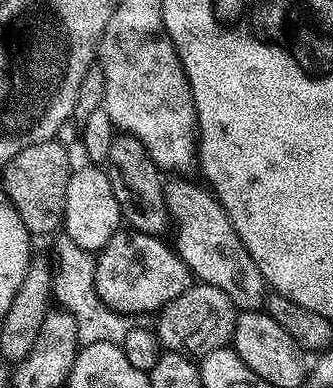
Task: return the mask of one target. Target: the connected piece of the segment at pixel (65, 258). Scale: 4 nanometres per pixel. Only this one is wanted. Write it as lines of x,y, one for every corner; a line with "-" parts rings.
64,232
56,235
57,270
55,266
55,296
61,300
60,305
75,316
77,324
77,341
81,346
115,342
120,344
131,328
130,315
121,314
106,304
97,291
97,264
94,255
79,248
75,240

